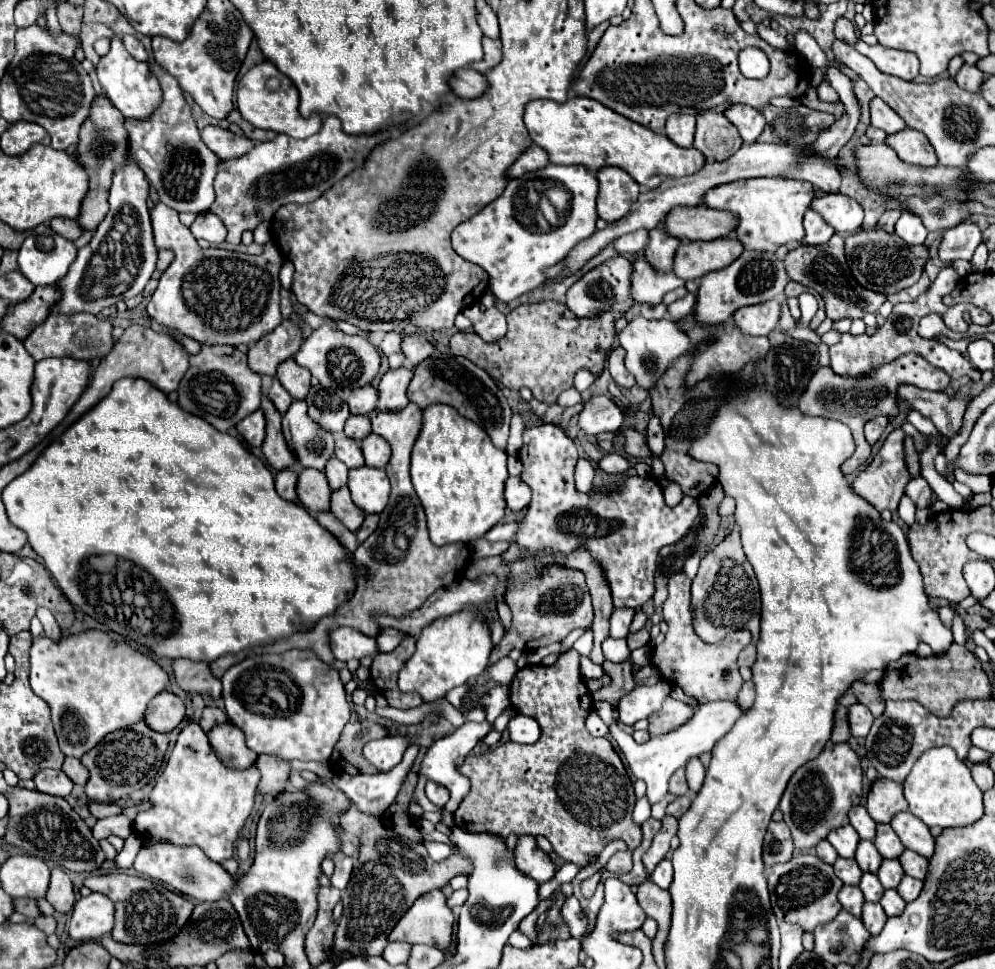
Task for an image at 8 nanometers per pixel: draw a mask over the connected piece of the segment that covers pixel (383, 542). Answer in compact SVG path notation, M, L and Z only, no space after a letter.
M409 403L401 411L379 411L375 409L371 415L371 425L373 433L381 435L393 449L391 461L387 463L385 471L391 481L391 499L387 509L381 513L381 521L377 531L363 541L355 553L353 561L357 571L357 589L353 599L345 605L345 609L337 609L337 613L331 617L323 617L313 631L291 635L291 649L301 647L301 649L313 649L325 663L331 665L335 658L329 649L329 635L327 631L335 627L355 627L365 635L377 637L379 635L379 625L373 625L375 621L371 619L375 613L389 613L393 617L405 617L411 611L415 611L435 589L441 589L453 581L457 581L459 575L463 575L465 565L471 557L471 551L467 549L465 543L455 543L447 547L437 547L431 543L427 525L425 525L425 513L421 507L421 501L411 485L409 477L409 461L411 461L411 449L413 443L421 431L423 425L423 411L415 405Z

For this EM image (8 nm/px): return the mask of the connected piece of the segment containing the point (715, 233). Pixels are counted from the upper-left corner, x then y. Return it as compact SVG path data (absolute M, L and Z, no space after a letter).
M679 207L667 215L663 227L681 237L681 241L699 241L699 239L719 239L733 233L739 225L739 219L731 211L715 211L711 207Z

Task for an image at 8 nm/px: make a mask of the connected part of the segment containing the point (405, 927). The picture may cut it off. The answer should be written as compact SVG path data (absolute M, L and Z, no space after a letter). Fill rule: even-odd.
M431 891L419 897L415 905L401 917L389 935L389 941L405 941L411 945L433 945L441 951L453 941L455 917L447 907L443 891Z

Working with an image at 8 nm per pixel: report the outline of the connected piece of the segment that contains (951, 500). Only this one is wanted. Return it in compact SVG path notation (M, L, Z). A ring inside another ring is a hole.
M941 439L941 443L929 441L927 449L921 453L921 475L925 477L925 481L929 483L929 487L937 493L937 497L949 507L949 509L963 509L965 499L953 489L953 485L949 481L945 481L933 467L933 459L935 455L939 455L943 451L943 447L947 445L947 439Z

